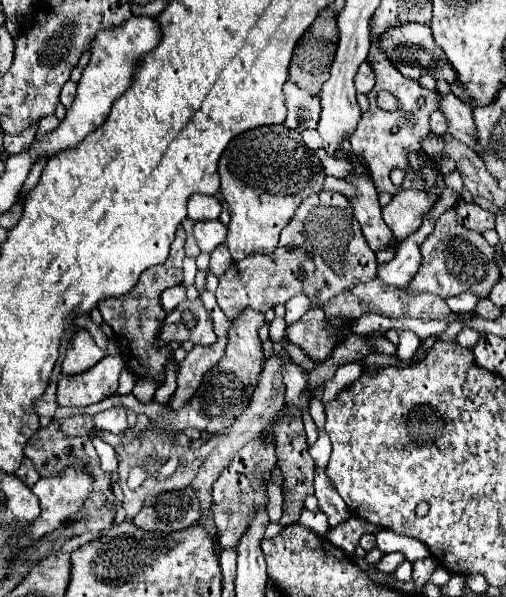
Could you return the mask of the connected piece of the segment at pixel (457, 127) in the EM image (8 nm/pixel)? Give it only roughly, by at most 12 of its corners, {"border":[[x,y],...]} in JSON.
{"border":[[453,92],[441,94],[439,110],[451,136],[475,148],[471,108]]}

